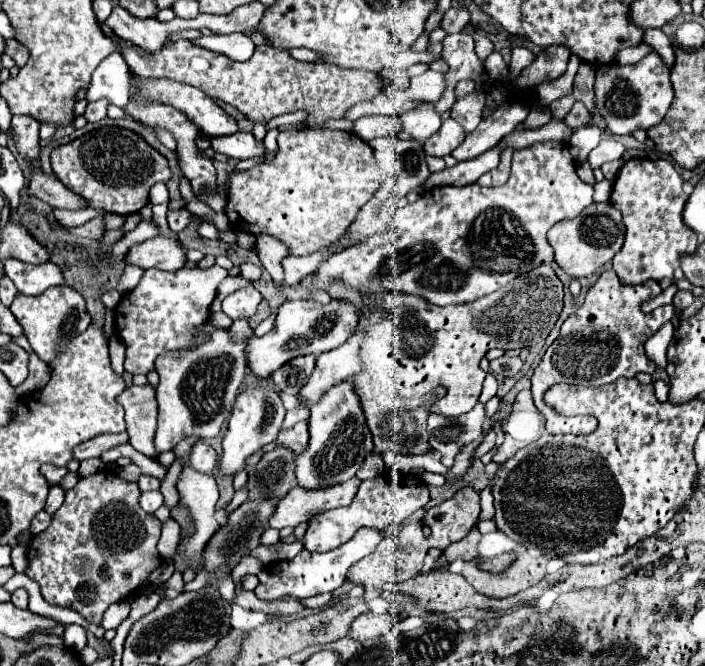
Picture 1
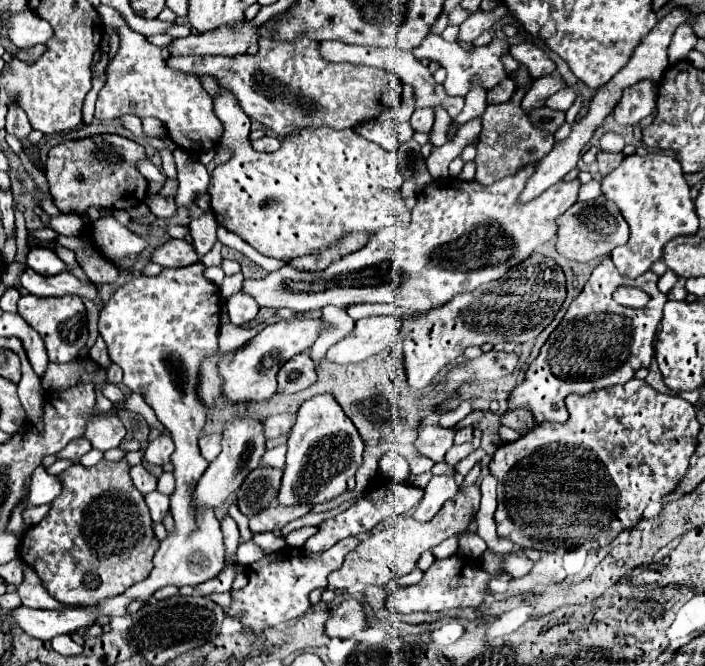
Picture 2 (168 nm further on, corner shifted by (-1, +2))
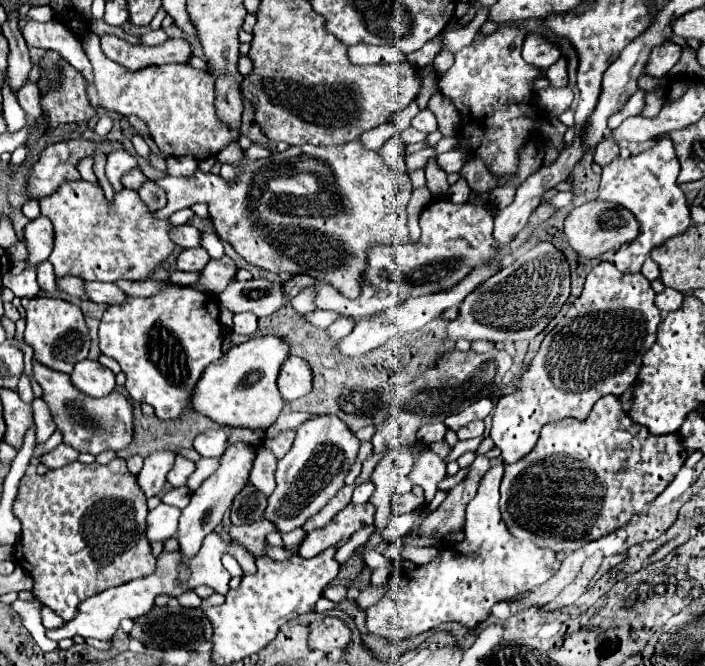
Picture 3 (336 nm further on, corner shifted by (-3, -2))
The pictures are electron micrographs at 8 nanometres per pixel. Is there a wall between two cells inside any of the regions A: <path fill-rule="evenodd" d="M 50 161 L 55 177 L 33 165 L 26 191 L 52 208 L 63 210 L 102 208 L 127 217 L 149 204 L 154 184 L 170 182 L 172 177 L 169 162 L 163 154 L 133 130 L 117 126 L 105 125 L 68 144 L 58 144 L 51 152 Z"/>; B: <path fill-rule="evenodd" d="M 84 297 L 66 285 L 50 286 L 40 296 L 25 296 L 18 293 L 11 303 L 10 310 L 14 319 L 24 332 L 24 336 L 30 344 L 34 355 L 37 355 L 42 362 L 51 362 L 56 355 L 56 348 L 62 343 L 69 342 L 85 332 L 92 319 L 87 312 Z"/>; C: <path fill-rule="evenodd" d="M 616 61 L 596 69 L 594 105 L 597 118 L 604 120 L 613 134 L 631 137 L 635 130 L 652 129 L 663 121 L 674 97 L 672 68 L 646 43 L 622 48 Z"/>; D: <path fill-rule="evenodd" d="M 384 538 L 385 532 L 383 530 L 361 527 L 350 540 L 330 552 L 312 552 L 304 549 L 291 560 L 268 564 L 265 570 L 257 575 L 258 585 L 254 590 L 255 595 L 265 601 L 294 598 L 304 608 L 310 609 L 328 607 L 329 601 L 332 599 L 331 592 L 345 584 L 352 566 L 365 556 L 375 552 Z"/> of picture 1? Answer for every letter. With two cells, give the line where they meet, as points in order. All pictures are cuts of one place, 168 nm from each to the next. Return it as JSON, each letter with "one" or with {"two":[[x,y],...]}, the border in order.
{"A":{"two":[[55,177],[78,193],[89,206]]},"B":"one","C":{"two":[[652,49],[635,63],[623,65],[615,62]]},"D":{"two":[[330,593],[318,593],[296,599]]}}

